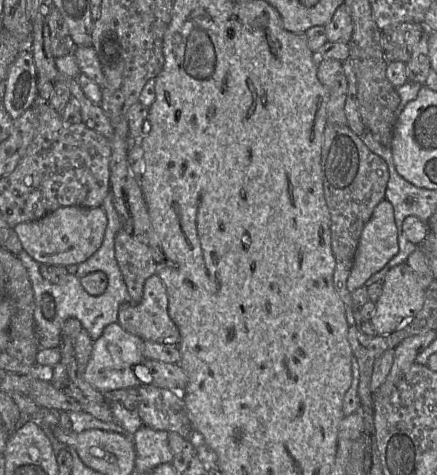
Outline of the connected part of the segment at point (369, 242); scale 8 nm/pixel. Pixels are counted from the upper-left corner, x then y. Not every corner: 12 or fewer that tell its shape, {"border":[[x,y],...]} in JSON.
{"border":[[392,204],[364,226],[347,279],[352,293],[399,251]]}

